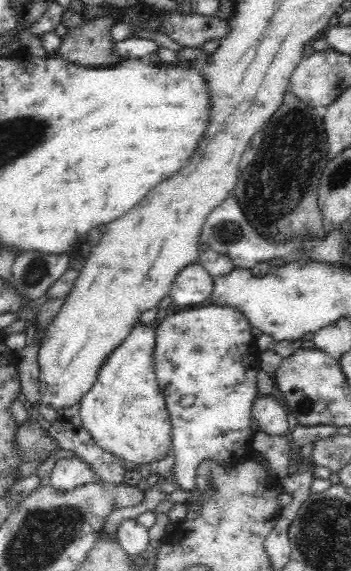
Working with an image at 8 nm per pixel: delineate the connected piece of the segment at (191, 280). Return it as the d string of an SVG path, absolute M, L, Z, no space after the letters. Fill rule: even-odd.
M197 261L186 266L175 278L170 289L175 306L202 305L210 302L213 289L213 276Z

